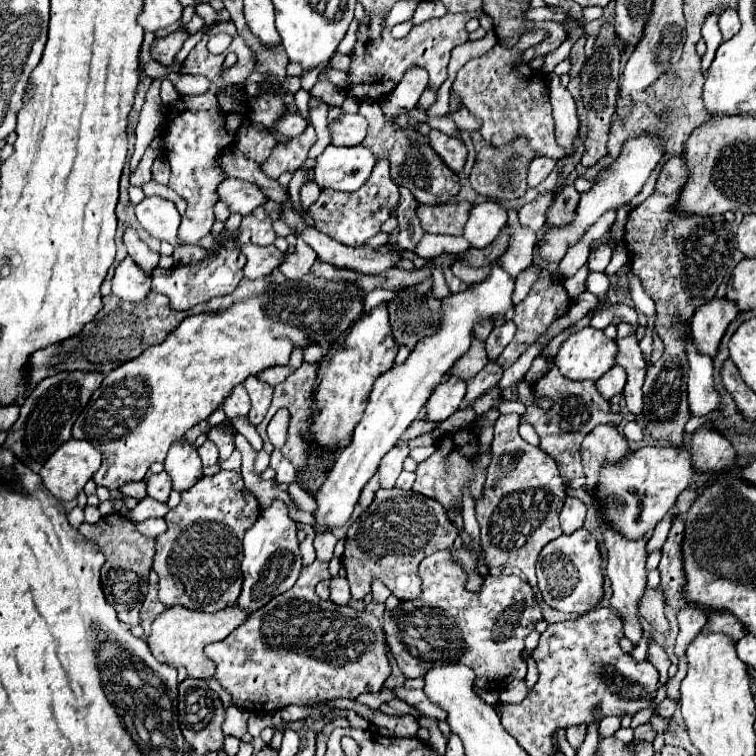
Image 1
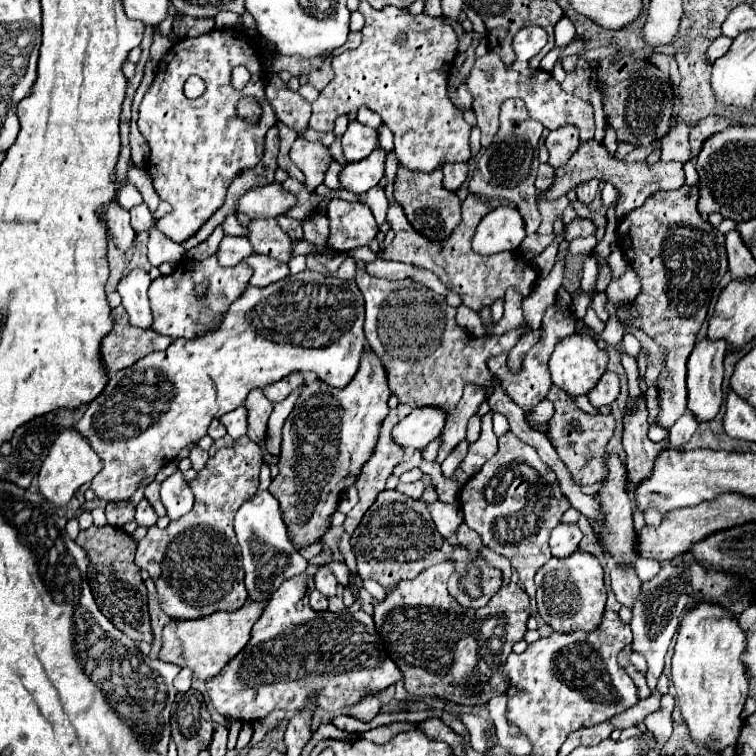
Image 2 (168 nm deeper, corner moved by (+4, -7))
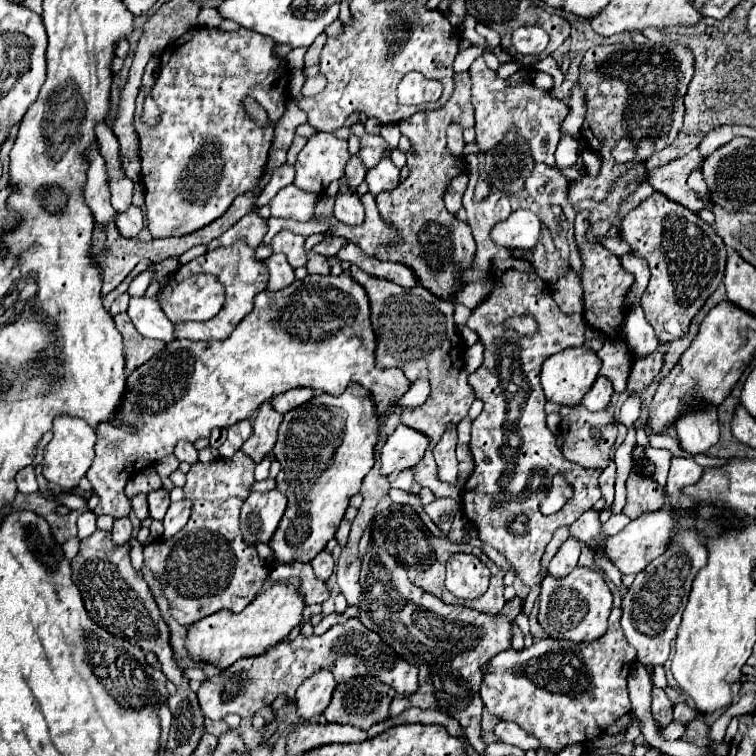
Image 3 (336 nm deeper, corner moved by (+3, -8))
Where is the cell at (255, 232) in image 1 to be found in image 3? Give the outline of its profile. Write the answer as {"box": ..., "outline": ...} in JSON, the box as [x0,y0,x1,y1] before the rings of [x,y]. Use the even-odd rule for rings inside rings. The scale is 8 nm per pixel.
{"box":[271,230,307,268],"outline":[[[281,230],[273,240],[271,240],[271,248],[273,252],[283,252],[289,260],[289,264],[293,268],[299,268],[299,266],[305,266],[307,262],[307,254],[303,250],[303,242],[305,238],[303,236],[297,236],[289,230]]]}

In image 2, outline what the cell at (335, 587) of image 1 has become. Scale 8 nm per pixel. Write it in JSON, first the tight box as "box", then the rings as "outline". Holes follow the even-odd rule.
{"box":[314,567,338,597],"outline":[[[320,567],[316,571],[314,583],[316,583],[316,589],[320,593],[324,593],[326,597],[332,597],[336,593],[336,587],[338,587],[338,581],[336,581],[336,577],[332,575],[332,571],[328,567]]]}

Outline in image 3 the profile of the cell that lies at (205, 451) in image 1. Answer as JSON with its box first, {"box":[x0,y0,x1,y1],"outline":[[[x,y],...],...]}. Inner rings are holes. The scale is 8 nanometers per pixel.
{"box":[175,442,199,464],"outline":[[[179,442],[177,446],[175,446],[175,456],[181,460],[181,462],[189,462],[189,464],[197,464],[199,462],[199,458],[197,458],[197,450],[195,450],[195,446],[191,444],[191,442]]]}

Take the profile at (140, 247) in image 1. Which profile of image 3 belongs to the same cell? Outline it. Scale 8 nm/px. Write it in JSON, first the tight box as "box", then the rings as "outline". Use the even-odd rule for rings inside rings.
{"box":[85,146,117,226],"outline":[[[95,146],[89,154],[89,170],[87,170],[87,182],[85,182],[85,202],[91,208],[95,222],[105,226],[117,220],[117,212],[111,206],[109,200],[109,188],[107,188],[107,178],[105,178],[105,160],[99,154],[99,148]]]}

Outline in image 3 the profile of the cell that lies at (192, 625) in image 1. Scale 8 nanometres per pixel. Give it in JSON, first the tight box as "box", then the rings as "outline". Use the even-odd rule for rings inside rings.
{"box":[185,584,305,670],"outline":[[[275,584],[273,588],[259,594],[239,614],[231,610],[219,610],[189,626],[185,636],[185,650],[195,662],[205,662],[221,670],[229,668],[233,662],[247,656],[263,654],[269,646],[281,642],[301,622],[303,608],[305,602],[299,596],[299,590],[295,586]]]}

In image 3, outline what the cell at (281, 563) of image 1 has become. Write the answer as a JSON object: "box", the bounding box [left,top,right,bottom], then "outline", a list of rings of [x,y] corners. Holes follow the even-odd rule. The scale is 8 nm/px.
{"box":[241,490,287,546],"outline":[[[277,490],[251,492],[241,508],[243,540],[249,546],[257,546],[259,542],[269,544],[285,512],[285,506],[287,498]]]}

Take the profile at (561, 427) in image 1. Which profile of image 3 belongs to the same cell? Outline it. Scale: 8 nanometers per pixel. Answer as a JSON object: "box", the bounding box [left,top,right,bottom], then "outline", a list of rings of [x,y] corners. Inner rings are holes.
{"box":[561,410,617,470],"outline":[[[575,410],[571,412],[565,422],[569,422],[571,426],[561,426],[561,436],[563,436],[563,446],[561,452],[569,462],[581,464],[583,468],[597,468],[597,470],[605,470],[609,464],[609,450],[617,438],[617,424],[613,420],[613,416],[603,410],[603,412],[589,412],[589,410]]]}

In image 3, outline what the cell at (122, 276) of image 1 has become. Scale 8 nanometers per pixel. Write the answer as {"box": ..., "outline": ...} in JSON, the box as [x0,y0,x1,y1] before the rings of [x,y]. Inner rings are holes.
{"box":[127,296,173,342],"outline":[[[133,296],[127,310],[131,322],[135,324],[137,332],[145,338],[157,338],[163,342],[171,342],[173,336],[173,322],[165,318],[161,306],[155,298],[149,296]]]}

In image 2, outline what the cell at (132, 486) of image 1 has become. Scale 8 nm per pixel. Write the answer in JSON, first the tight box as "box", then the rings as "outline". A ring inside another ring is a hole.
{"box":[106,501,134,527],"outline":[[[130,501],[108,503],[106,505],[106,517],[108,517],[108,525],[122,527],[124,523],[128,523],[128,521],[134,519],[134,505]]]}

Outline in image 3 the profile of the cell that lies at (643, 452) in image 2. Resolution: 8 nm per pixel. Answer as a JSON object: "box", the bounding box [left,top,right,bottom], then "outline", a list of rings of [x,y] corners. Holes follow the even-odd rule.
{"box":[623,446,663,518],"outline":[[[635,446],[633,448],[633,472],[627,480],[627,504],[623,508],[623,514],[637,518],[643,512],[653,512],[663,506],[663,488],[653,480],[653,476],[645,476],[641,468],[647,464],[645,448]]]}

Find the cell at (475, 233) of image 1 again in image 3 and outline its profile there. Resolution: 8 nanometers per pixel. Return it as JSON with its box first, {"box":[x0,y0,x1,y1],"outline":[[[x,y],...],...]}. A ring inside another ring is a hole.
{"box":[491,210,541,248],"outline":[[[515,210],[509,218],[497,222],[491,230],[491,240],[505,248],[533,248],[539,240],[541,220],[531,210]]]}

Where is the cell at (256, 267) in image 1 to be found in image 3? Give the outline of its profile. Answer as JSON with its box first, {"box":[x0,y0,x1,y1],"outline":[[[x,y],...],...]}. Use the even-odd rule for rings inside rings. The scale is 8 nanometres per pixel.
{"box":[263,254,295,290],"outline":[[[271,254],[269,258],[263,260],[263,264],[269,270],[269,284],[267,290],[281,290],[289,286],[295,280],[295,272],[289,266],[285,254]]]}

